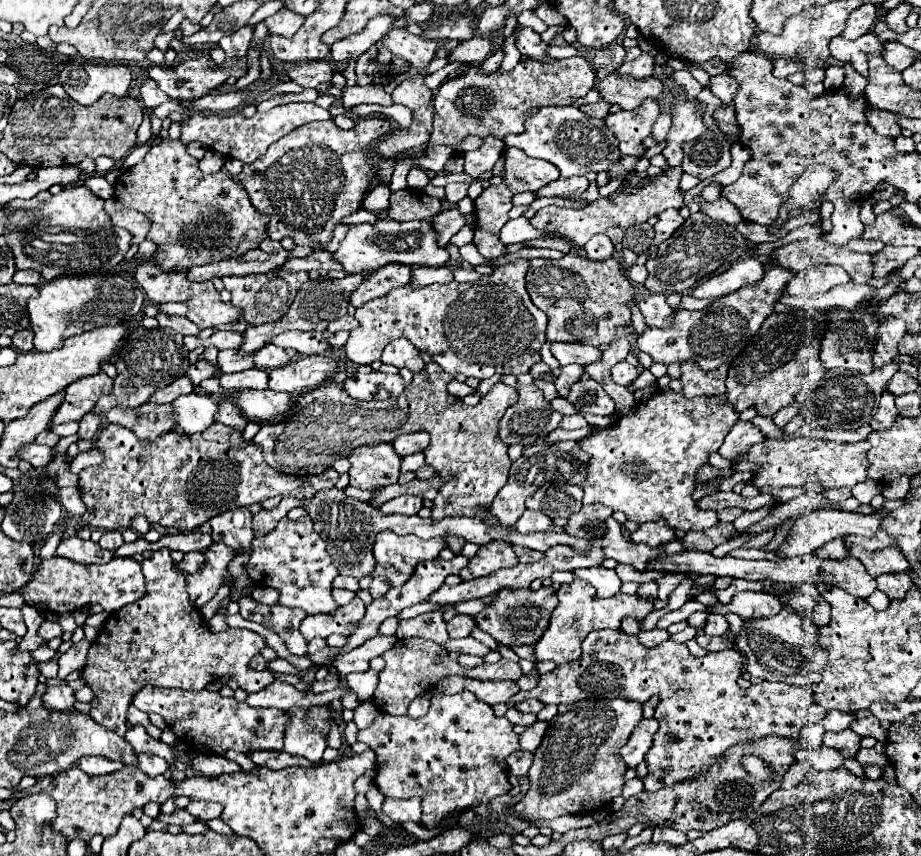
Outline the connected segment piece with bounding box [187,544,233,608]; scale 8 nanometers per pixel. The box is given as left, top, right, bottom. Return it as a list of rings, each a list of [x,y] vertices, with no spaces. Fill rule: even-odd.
[[[213,544],[205,552],[205,568],[201,568],[195,574],[187,574],[187,592],[193,606],[201,608],[217,594],[217,588],[223,582],[231,582],[227,572],[227,564],[231,556],[233,556],[231,548],[223,544]]]

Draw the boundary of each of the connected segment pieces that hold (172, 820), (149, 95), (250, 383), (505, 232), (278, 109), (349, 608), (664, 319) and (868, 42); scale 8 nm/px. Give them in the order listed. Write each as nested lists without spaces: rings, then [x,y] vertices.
[[[177,810],[173,816],[161,814],[159,820],[163,820],[165,824],[177,824],[177,826],[187,826],[187,824],[193,824],[193,822],[195,822],[193,816],[191,816],[189,812],[185,812],[185,810]]]
[[[147,78],[147,80],[141,84],[141,100],[143,100],[143,104],[145,104],[147,108],[155,108],[155,106],[159,106],[159,104],[171,100],[171,98],[167,98],[167,94],[163,94],[163,92],[157,88],[157,84],[155,84],[151,78]]]
[[[251,368],[251,370],[243,370],[243,372],[235,372],[235,374],[223,374],[221,378],[221,386],[223,388],[267,388],[269,384],[269,374],[265,370],[259,368]]]
[[[515,218],[515,220],[509,220],[501,232],[499,232],[499,240],[507,246],[507,244],[517,244],[517,242],[525,242],[525,240],[531,240],[531,238],[545,238],[545,232],[533,228],[529,224],[527,218]]]
[[[297,102],[297,104],[283,104],[283,106],[275,106],[269,112],[255,112],[253,118],[245,118],[241,112],[233,112],[231,116],[219,116],[219,114],[191,114],[182,122],[181,142],[191,142],[197,140],[201,144],[205,144],[207,148],[223,154],[223,156],[231,156],[237,158],[245,164],[257,160],[261,154],[265,154],[265,150],[277,142],[281,136],[293,132],[295,128],[315,122],[315,120],[331,120],[333,116],[329,114],[329,110],[319,108],[315,104],[307,104],[307,102]]]
[[[353,598],[347,606],[341,606],[335,614],[307,616],[299,626],[299,632],[307,642],[313,638],[329,638],[331,634],[351,636],[357,628],[357,622],[363,616],[365,616],[365,604],[361,602],[361,598]]]
[[[649,294],[637,306],[639,306],[639,310],[641,310],[647,326],[653,326],[653,328],[671,327],[669,318],[675,314],[675,310],[669,308],[665,294]]]
[[[873,32],[863,34],[861,40],[845,40],[843,36],[837,36],[837,38],[831,40],[829,50],[831,50],[831,56],[839,64],[847,64],[849,62],[849,64],[853,64],[853,68],[859,74],[867,76],[867,54],[869,52],[881,54],[883,42]]]

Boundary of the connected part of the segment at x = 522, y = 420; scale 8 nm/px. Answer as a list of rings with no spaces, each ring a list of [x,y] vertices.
[[[521,374],[517,378],[517,392],[519,392],[519,400],[505,412],[505,416],[499,422],[499,438],[505,444],[521,444],[521,446],[531,446],[531,444],[543,442],[545,436],[559,426],[563,416],[551,408],[551,404],[545,400],[543,392],[535,386],[531,374]]]

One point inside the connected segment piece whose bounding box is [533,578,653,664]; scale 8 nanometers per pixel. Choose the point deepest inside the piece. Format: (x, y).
(580, 610)

